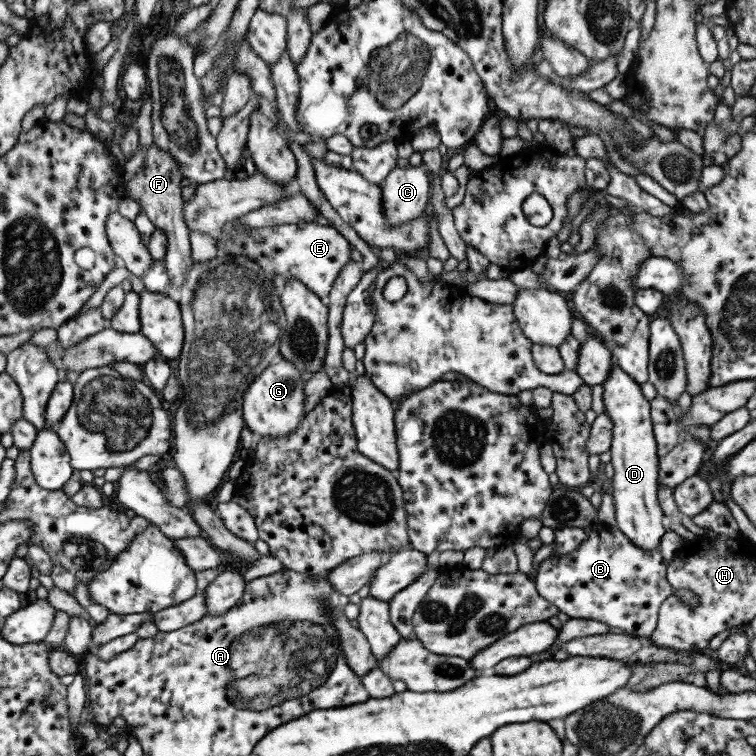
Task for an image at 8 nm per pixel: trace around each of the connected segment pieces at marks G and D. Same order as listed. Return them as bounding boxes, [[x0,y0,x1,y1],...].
[[241,359,311,437],[600,360,663,551]]

